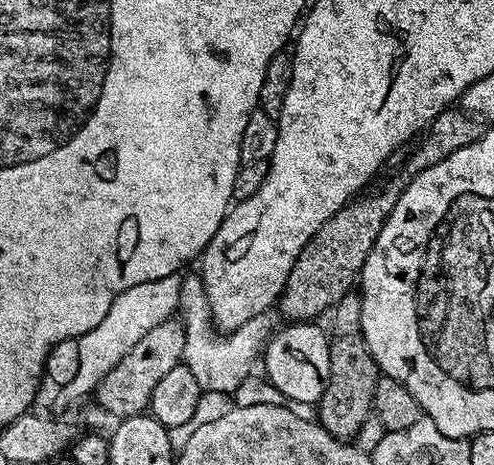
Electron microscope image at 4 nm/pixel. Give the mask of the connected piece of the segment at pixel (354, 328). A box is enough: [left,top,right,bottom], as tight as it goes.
[235,292,381,440]

